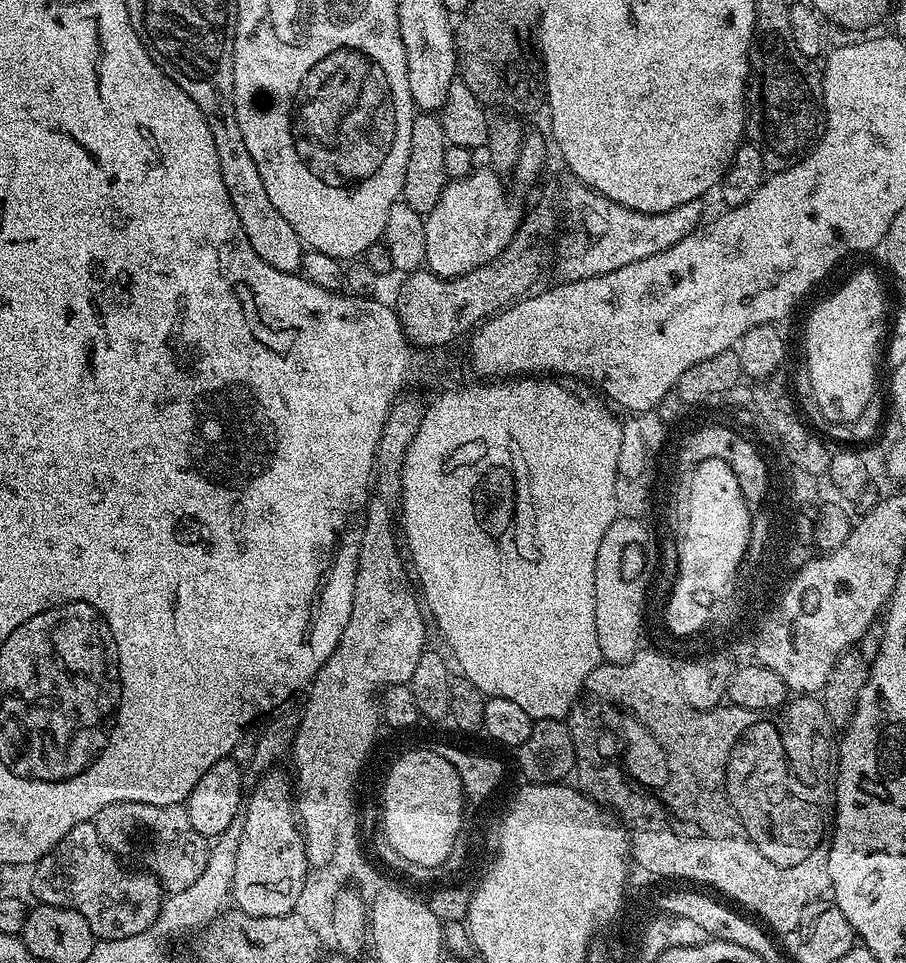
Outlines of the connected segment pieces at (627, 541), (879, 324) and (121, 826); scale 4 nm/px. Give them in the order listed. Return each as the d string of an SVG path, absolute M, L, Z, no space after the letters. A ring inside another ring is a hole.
M617 518L610 526L610 530L606 530L606 535L602 538L602 546L598 546L598 558L594 566L594 626L598 630L598 650L601 657L610 664L630 662L630 658L634 658L634 654L641 651L640 631L646 625L646 618L640 615L640 600L644 600L644 584L648 584L648 564L652 564L652 556L648 556L648 540L644 540L644 531L647 530L648 524L643 519L642 521L624 519Z
M872 272L854 273L809 314L808 325L802 330L808 342L808 351L803 356L810 370L813 396L824 420L849 426L878 392L876 367L880 364L880 343L887 324L884 284Z
M114 802L110 806L102 806L95 818L98 838L109 848L112 855L121 861L133 860L136 866L155 878L165 893L171 894L186 890L193 882L198 882L202 870L206 870L206 862L210 851L209 837L198 834L194 826L190 826L190 818L186 814L184 804L170 806L150 806L146 802Z

